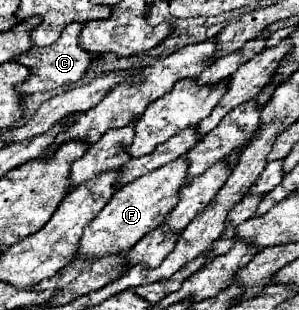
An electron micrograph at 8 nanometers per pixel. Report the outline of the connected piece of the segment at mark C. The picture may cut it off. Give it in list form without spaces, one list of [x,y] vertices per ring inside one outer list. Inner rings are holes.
[[[72,22],[64,28],[64,34],[52,46],[44,46],[44,48],[32,46],[32,50],[28,50],[28,54],[20,54],[20,58],[16,58],[16,62],[24,64],[32,70],[32,78],[28,78],[28,82],[24,82],[24,86],[20,86],[20,94],[28,96],[34,92],[46,92],[46,90],[54,90],[60,86],[76,84],[86,74],[86,70],[92,64],[92,54],[88,50],[80,48],[80,44],[78,44],[82,28],[84,28],[84,24]]]

